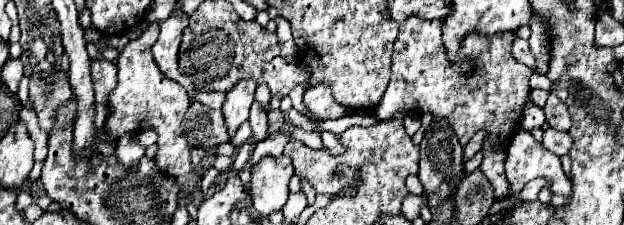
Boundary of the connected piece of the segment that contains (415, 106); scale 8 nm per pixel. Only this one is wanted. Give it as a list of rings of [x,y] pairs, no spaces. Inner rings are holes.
[[[406,17],[400,23],[400,33],[392,53],[392,77],[380,105],[376,107],[376,115],[384,121],[392,119],[396,113],[420,117],[420,113],[430,111],[432,117],[442,117],[452,125],[462,147],[474,133],[486,131],[486,139],[480,149],[484,155],[480,171],[494,187],[494,199],[504,199],[510,195],[510,185],[504,173],[506,151],[512,139],[510,133],[516,133],[520,127],[518,121],[530,93],[528,79],[534,71],[512,57],[514,33],[484,37],[482,33],[472,31],[464,37],[460,53],[456,55],[456,61],[452,61],[448,59],[448,51],[442,43],[442,27],[444,17],[432,21]],[[464,61],[472,65],[472,73],[460,73],[460,65],[464,65]]]

